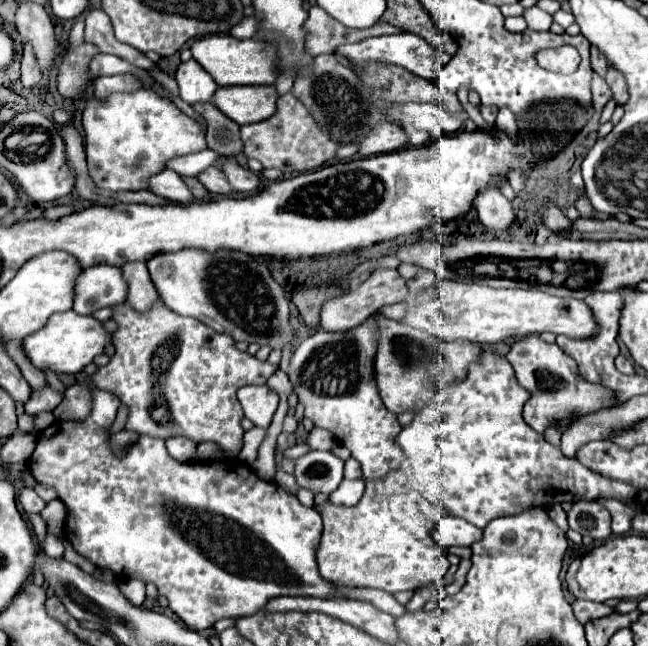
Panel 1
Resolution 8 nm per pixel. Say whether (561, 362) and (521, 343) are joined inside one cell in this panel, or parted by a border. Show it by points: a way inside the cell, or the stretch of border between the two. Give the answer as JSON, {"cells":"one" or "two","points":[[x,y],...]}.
{"cells":"one","points":[[543,349]]}

